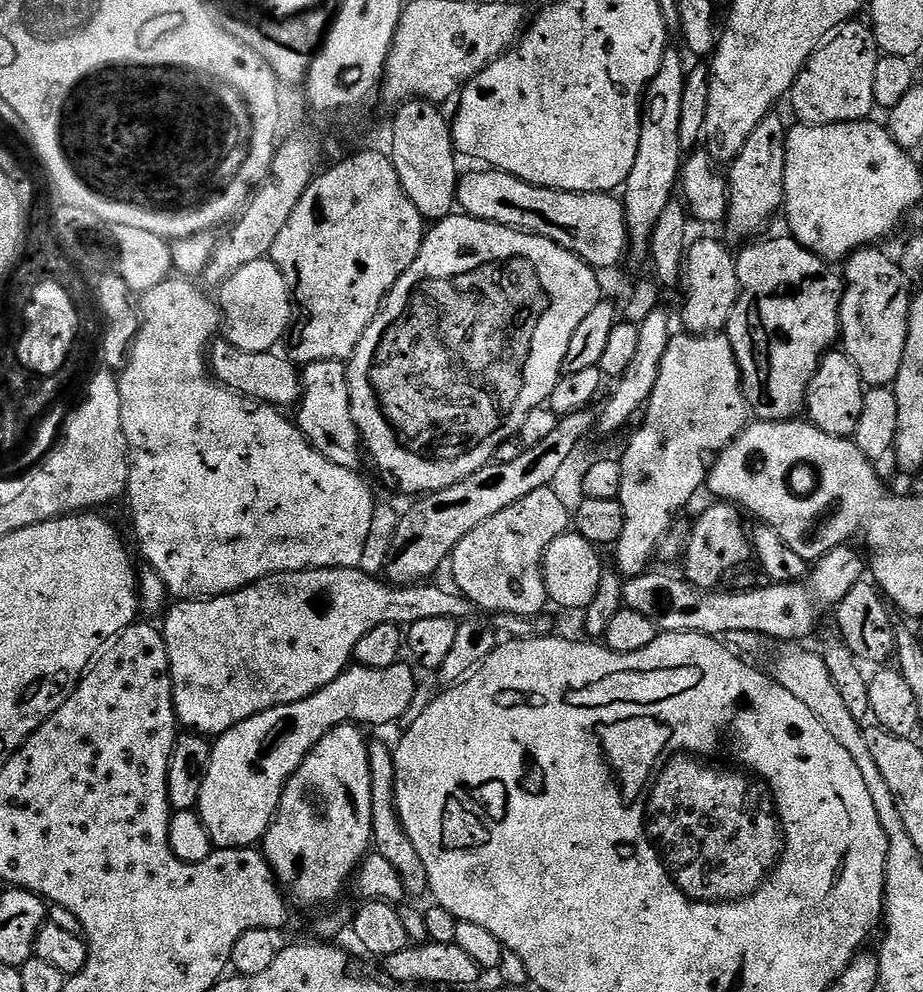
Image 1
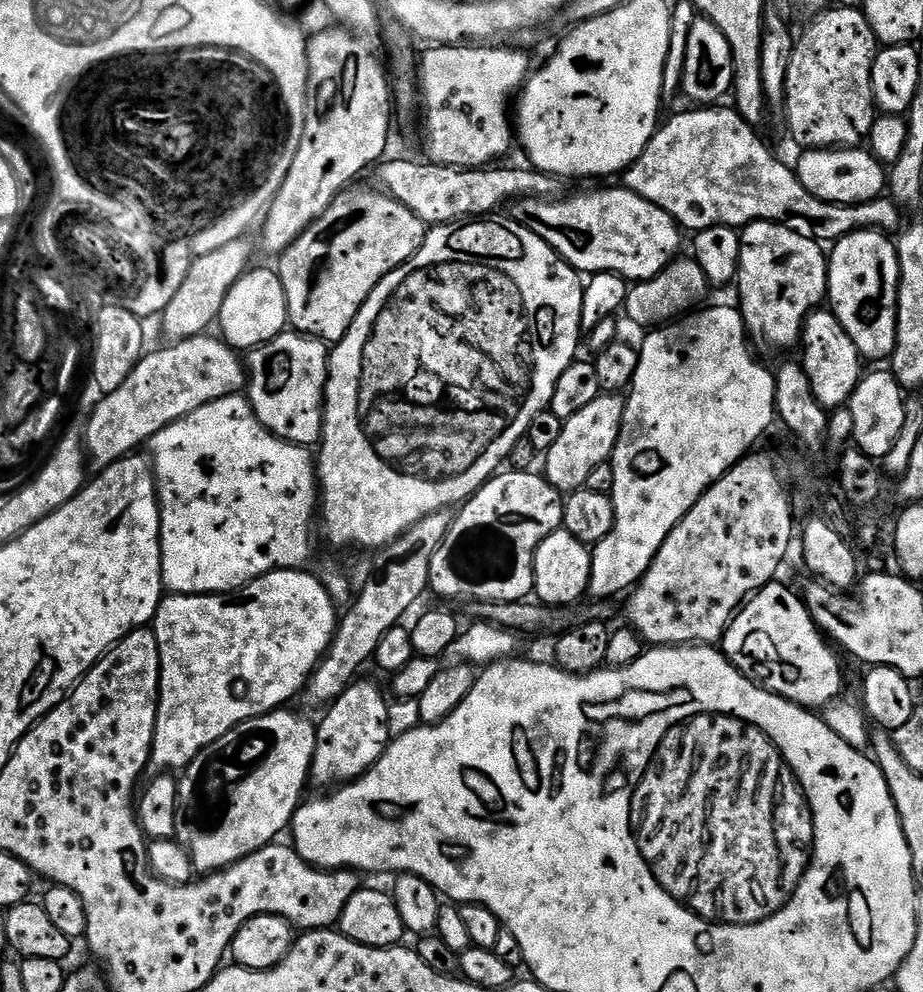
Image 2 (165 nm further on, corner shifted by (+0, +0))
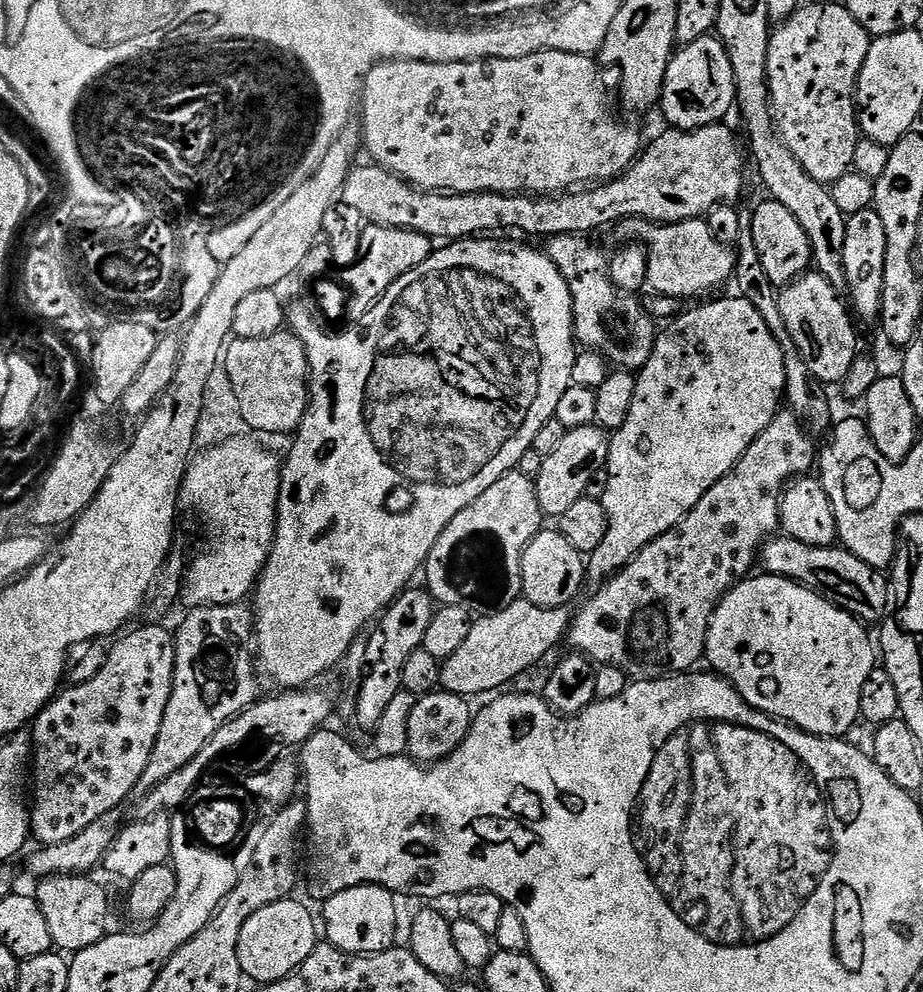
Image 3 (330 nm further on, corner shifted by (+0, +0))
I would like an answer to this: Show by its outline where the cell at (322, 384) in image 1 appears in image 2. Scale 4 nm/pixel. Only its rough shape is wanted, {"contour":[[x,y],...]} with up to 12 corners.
{"contour":[[285,330],[246,356],[278,438],[319,445],[330,348]]}

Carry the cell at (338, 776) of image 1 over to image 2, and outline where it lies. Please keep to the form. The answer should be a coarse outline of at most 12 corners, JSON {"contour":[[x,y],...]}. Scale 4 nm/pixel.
{"contour":[[357,678],[318,720],[311,783],[359,780],[392,740],[390,700]]}

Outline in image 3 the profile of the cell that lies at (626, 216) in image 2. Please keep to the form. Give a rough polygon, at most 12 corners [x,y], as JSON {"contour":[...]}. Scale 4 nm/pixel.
{"contour":[[707,219],[625,220],[648,249],[647,287],[685,298],[733,279]]}

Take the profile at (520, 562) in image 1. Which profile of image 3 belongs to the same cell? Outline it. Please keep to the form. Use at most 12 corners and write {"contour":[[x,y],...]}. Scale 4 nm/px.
{"contour":[[511,471],[442,530],[423,575],[473,614],[521,599],[542,531],[535,483]]}

